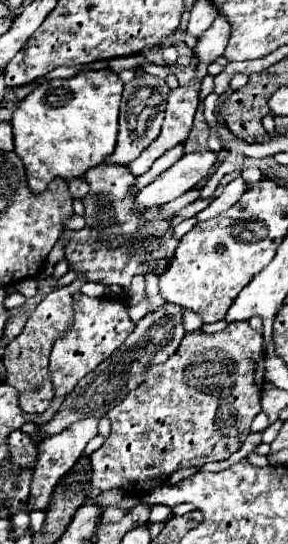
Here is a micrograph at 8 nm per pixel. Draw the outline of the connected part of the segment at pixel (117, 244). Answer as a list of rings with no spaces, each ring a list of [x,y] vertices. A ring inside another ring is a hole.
[[[106,163],[92,167],[86,173],[86,181],[90,183],[92,193],[100,193],[100,197],[86,197],[86,227],[82,231],[66,231],[60,235],[60,241],[66,243],[66,259],[70,261],[72,271],[84,271],[88,281],[102,281],[106,285],[128,287],[134,275],[144,275],[148,271],[162,273],[162,267],[170,263],[170,255],[174,255],[174,247],[178,241],[168,231],[168,219],[162,217],[156,209],[134,211],[130,203],[134,195],[130,195],[130,187],[136,183],[136,177],[122,167],[106,167]]]

